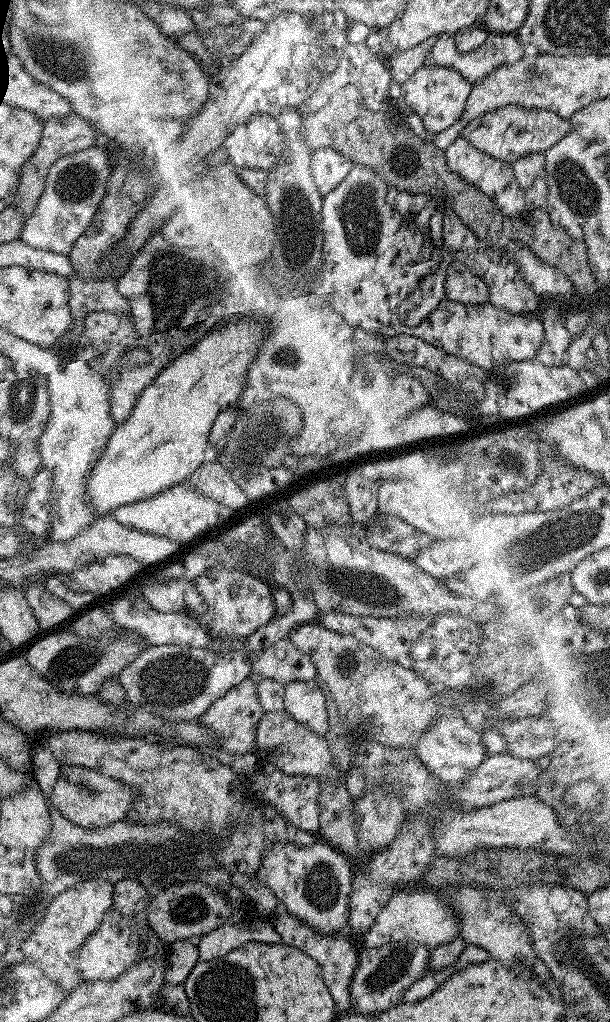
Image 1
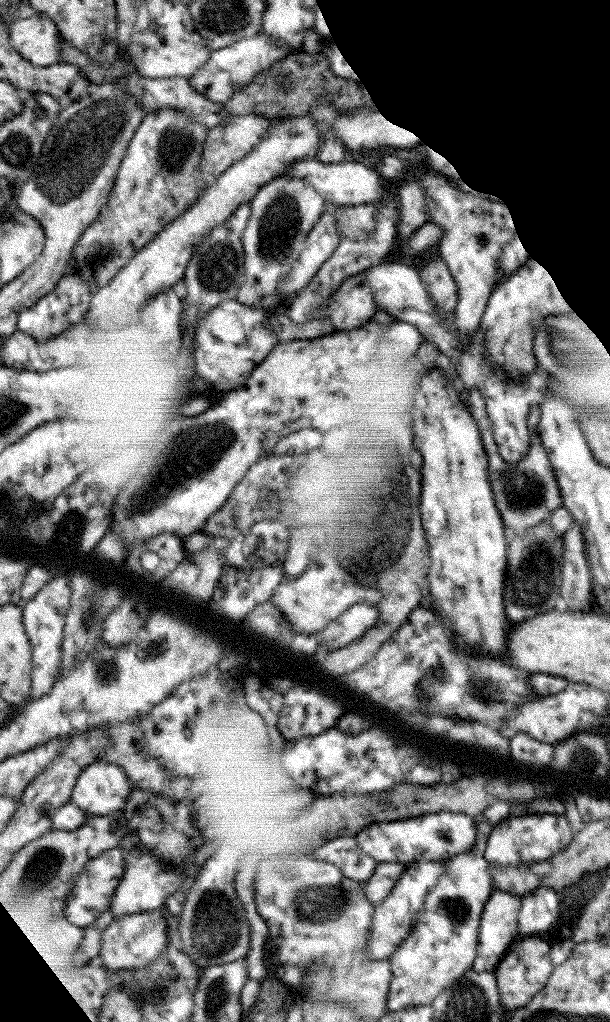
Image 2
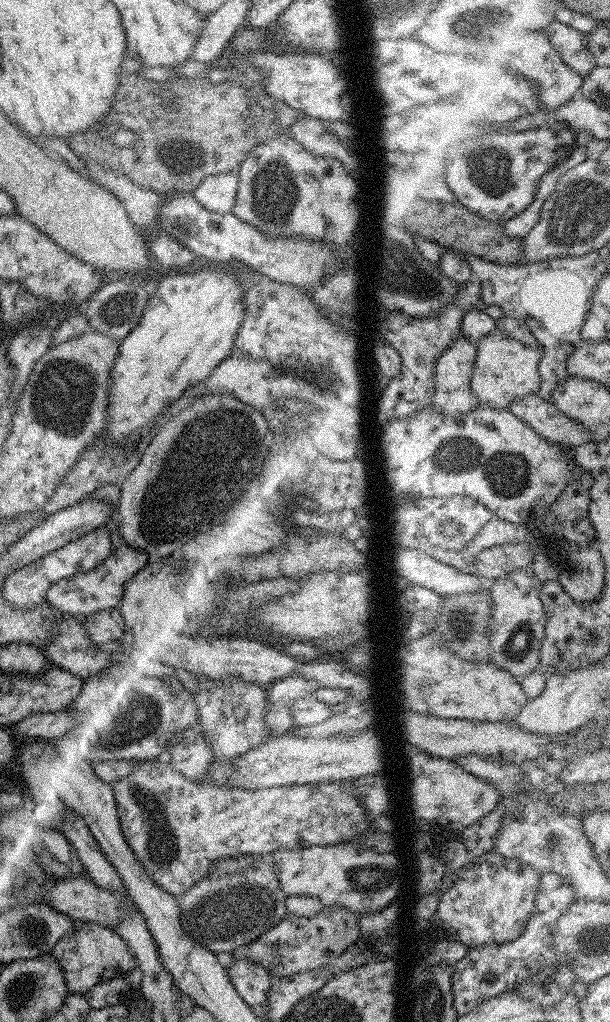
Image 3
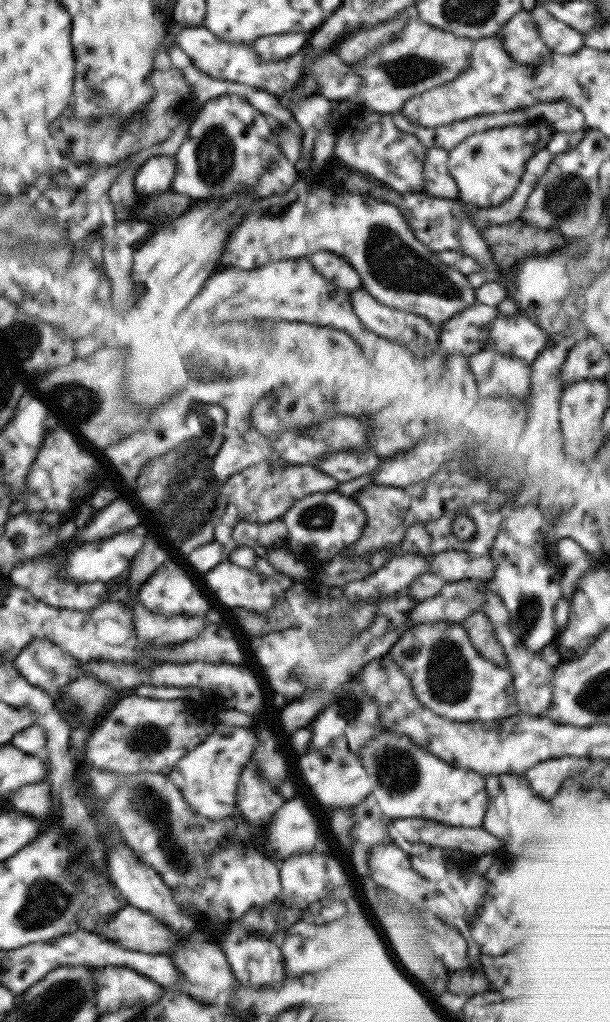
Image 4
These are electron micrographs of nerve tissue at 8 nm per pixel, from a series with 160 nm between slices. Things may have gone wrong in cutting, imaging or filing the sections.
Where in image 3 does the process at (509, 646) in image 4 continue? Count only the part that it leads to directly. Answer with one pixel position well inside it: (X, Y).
(422, 571)

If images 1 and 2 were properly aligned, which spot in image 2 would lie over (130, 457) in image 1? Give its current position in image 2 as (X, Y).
(437, 386)

